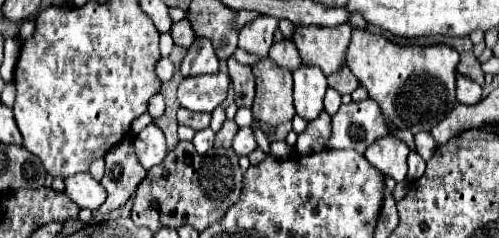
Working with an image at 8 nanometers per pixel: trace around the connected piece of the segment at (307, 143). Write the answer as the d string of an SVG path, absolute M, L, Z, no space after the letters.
M326 111L320 113L318 119L310 121L308 127L298 135L298 141L296 141L296 151L300 155L306 155L306 153L314 153L314 151L320 151L324 149L326 145L326 139L330 137L330 125L332 119Z

